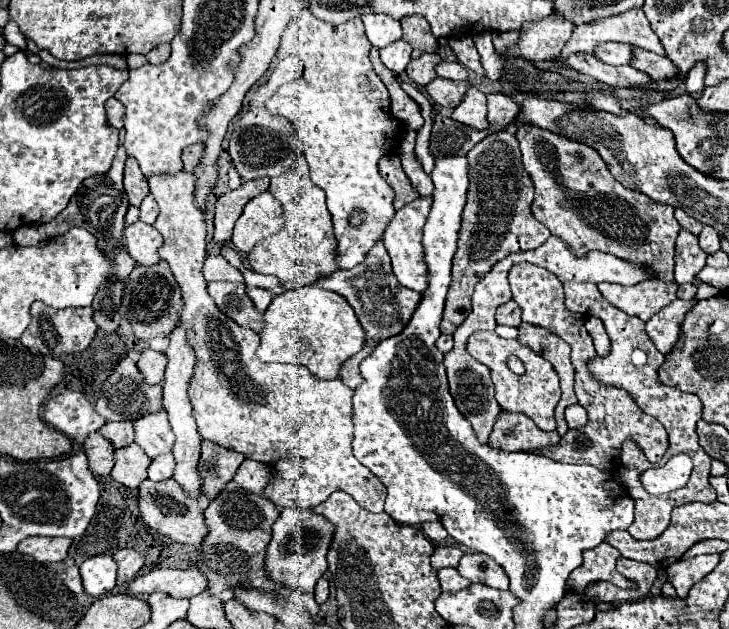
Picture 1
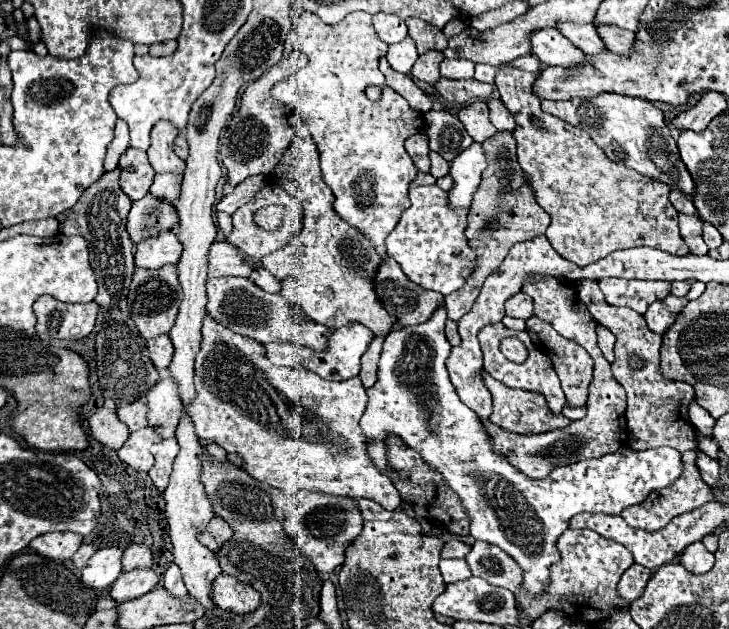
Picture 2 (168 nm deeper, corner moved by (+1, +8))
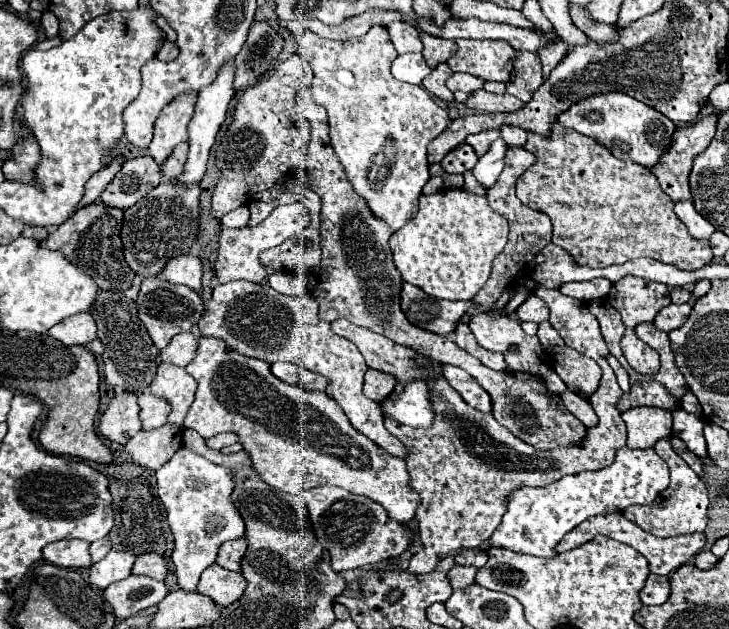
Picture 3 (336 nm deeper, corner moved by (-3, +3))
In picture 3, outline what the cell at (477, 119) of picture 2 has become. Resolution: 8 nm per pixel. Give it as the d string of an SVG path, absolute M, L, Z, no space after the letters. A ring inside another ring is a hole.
M486 129L486 131L480 131L480 133L474 133L474 135L466 137L466 143L472 145L478 155L482 155L482 153L488 151L488 145L492 141L496 141L498 137L500 137L500 131L498 129Z

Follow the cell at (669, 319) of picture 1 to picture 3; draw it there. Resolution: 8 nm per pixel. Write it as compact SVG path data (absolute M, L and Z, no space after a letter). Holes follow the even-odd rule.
M684 303L684 305L668 305L668 307L664 307L658 315L656 315L656 319L654 319L654 325L656 325L656 329L660 329L660 331L672 331L672 329L678 329L686 319L688 319L688 315L690 315L690 311L692 311L692 305L690 303Z

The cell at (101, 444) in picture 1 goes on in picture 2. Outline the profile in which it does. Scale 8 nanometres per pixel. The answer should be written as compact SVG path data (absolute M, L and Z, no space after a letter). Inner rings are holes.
M106 406L98 408L88 422L90 422L90 434L100 444L104 444L104 446L108 446L112 450L120 450L122 444L130 436L130 430L126 428L126 424L122 424L118 420L116 410L110 410Z

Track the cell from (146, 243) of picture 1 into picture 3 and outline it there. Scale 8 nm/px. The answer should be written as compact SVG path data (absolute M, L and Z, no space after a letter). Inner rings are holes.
M180 255L170 259L164 269L160 271L160 277L170 283L182 283L190 289L198 291L202 281L202 263L194 255Z

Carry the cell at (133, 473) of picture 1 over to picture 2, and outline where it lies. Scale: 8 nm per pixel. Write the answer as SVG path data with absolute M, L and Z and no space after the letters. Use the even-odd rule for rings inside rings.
M142 428L138 432L132 432L130 438L126 440L126 444L118 450L118 458L132 466L134 470L140 470L140 472L148 472L154 464L154 456L150 452L152 444L154 442L160 442L162 438L152 430L152 428Z

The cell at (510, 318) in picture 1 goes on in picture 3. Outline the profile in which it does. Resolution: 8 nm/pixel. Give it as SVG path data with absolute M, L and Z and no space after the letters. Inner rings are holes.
M534 293L528 295L528 299L516 309L516 315L520 321L534 321L542 323L548 319L548 307L544 305L542 299L538 299Z

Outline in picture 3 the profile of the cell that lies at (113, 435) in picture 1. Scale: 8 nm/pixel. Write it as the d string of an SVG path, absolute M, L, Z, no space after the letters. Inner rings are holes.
M144 391L138 397L138 405L140 405L140 421L144 431L162 427L166 423L166 417L170 413L170 405L166 405L166 401L154 397L150 391Z

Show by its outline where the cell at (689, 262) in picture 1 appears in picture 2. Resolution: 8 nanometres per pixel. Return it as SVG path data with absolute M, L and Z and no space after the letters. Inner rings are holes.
M678 214L680 218L680 232L682 232L682 238L684 242L690 246L690 250L694 254L706 254L708 248L702 240L702 218L698 218L696 214L694 216L686 216L686 214Z

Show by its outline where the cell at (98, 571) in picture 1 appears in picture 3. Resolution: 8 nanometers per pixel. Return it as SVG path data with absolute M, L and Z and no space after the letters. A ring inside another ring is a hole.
M110 551L102 561L90 567L90 583L98 589L106 589L108 585L122 581L130 575L134 565L134 555L126 551Z

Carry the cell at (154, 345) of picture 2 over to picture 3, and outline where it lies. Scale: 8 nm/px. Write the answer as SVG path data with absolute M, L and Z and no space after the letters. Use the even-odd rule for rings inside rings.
M178 333L170 341L170 345L160 351L160 359L164 363L184 367L184 365L188 365L192 361L196 349L198 349L198 339L192 333Z

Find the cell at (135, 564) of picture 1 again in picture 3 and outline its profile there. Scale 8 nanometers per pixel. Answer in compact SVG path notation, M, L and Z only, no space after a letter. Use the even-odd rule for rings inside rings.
M144 553L144 555L136 557L132 573L164 581L164 577L166 577L168 571L166 571L166 563L164 563L162 555L158 555L158 553Z

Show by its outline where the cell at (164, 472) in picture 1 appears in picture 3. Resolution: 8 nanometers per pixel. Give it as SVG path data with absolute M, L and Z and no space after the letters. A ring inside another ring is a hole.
M180 447L170 461L156 471L156 479L158 497L166 507L168 523L174 533L176 547L172 553L172 563L176 567L176 579L182 591L194 593L202 571L214 563L218 545L244 535L244 521L238 517L238 511L230 501L234 481L228 469L206 461L198 453L184 447Z

